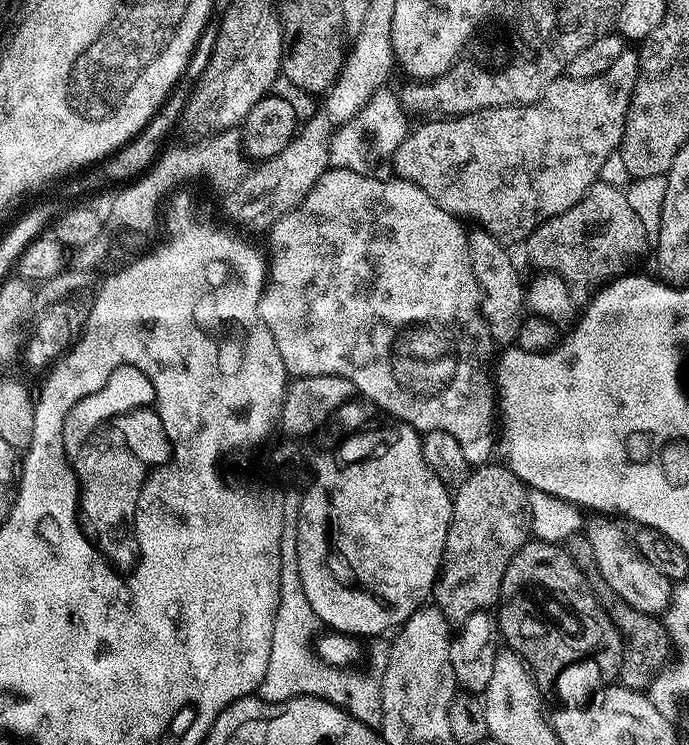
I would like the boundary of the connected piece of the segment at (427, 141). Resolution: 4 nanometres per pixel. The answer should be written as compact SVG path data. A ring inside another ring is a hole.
M626 50L603 76L589 80L559 78L552 81L535 104L483 108L455 118L425 119L417 123L420 125L417 128L415 125L402 146L398 146L392 159L395 175L430 194L430 198L434 198L434 202L450 215L465 221L476 220L472 222L487 230L498 243L523 245L542 222L577 204L590 186L599 181L606 158L617 155L639 77L639 55Z

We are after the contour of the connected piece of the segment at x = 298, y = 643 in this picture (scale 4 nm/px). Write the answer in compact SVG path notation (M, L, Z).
M294 498L285 499L284 525L282 526L282 574L278 578L278 610L274 614L274 638L270 642L270 662L266 662L266 674L262 678L258 695L261 700L271 704L284 704L290 698L299 696L313 696L329 700L334 706L338 706L343 712L349 712L358 722L362 722L368 728L379 729L380 711L380 685L375 679L363 680L360 676L354 676L348 672L316 658L312 651L314 635L312 631L318 628L318 621L310 602L306 598L306 590L302 590L302 574L298 574L298 522L300 521L300 500Z

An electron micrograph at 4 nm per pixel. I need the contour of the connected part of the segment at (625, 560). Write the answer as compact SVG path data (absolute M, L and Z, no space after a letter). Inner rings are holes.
M592 518L589 522L586 535L594 550L594 562L602 578L606 578L606 586L610 586L610 590L614 590L622 602L634 606L634 610L642 614L659 617L667 611L672 601L673 581L668 580L666 574L658 574L658 570L654 570L654 566L642 558L629 533L627 536L616 523L612 518Z

